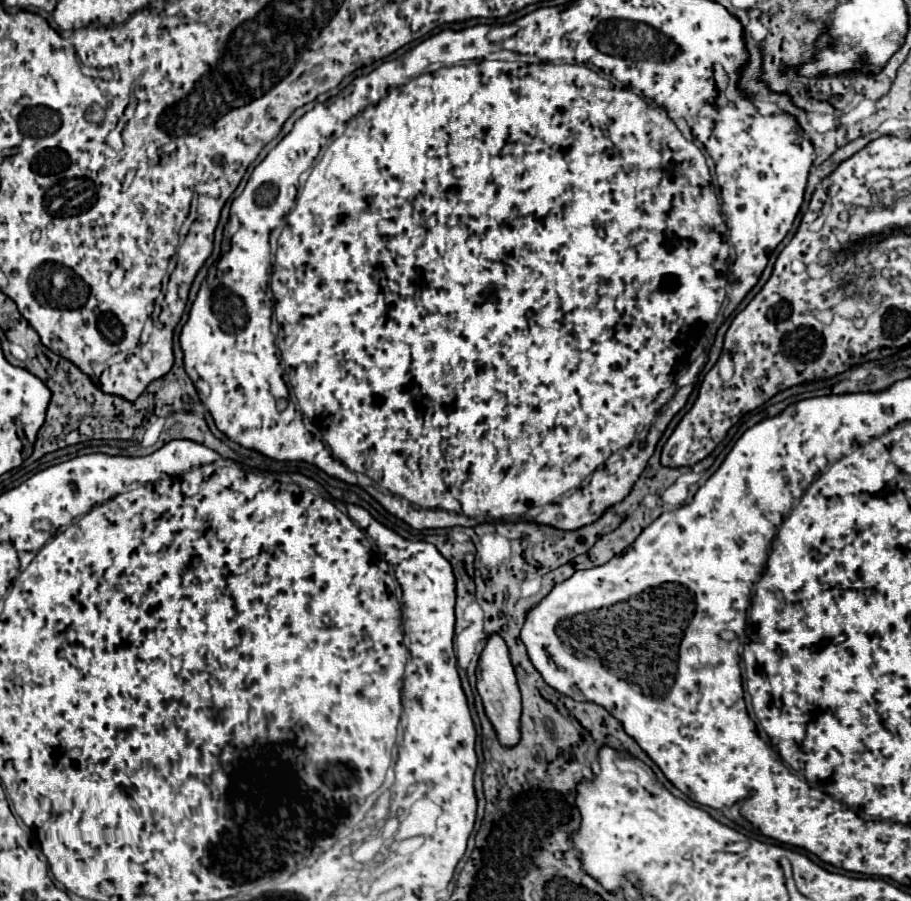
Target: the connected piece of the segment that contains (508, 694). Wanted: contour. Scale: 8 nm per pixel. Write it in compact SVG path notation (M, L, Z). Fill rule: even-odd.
M497 634L489 636L487 646L481 654L481 660L479 660L479 666L477 666L477 692L483 700L485 714L495 728L499 744L505 746L505 748L517 746L519 740L521 740L521 694L519 694L513 664L509 660L507 646L501 640L501 636L497 636Z

